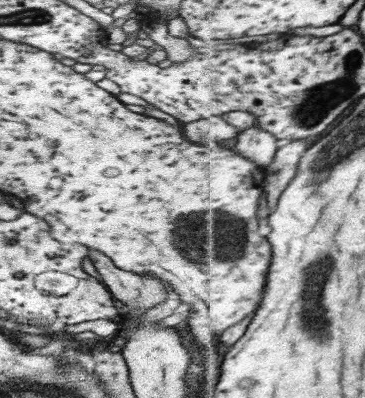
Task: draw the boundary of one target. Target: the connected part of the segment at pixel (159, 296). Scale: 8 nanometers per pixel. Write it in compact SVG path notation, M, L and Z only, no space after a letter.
M87 249L87 258L92 262L101 277L101 283L106 286L113 300L129 305L131 310L147 310L167 296L164 285L149 273L121 270L105 254L93 249Z

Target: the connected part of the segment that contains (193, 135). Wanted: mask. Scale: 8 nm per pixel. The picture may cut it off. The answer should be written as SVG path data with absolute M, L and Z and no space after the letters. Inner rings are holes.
M222 116L202 118L190 123L180 124L182 135L191 142L207 140L229 140L238 137L241 130L229 124Z

